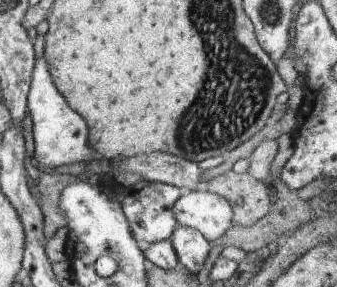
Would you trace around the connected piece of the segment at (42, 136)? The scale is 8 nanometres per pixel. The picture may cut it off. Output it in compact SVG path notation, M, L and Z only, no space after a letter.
M44 57L35 60L31 75L29 94L27 95L27 110L30 112L33 123L35 143L34 159L44 167L50 167L59 173L56 168L70 163L87 163L94 160L93 149L89 145L89 127L87 121L76 113L55 88L47 61Z

